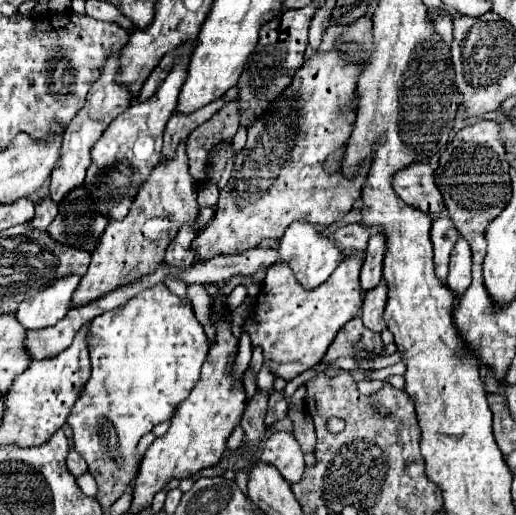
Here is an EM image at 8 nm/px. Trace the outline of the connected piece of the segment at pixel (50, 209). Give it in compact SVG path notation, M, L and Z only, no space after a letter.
M44 198L44 200L38 202L38 206L36 206L36 216L34 216L34 220L32 220L30 224L32 224L34 228L38 228L38 230L46 230L48 224L56 218L56 214L58 214L56 204L54 204L50 198Z

